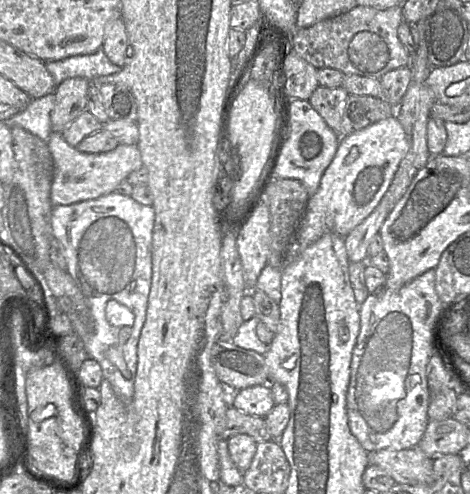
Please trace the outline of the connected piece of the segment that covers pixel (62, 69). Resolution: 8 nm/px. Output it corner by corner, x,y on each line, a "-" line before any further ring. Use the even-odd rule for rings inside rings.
102,48
93,54
77,55
44,63
57,86
69,78
82,77
93,81
99,77
116,74
122,69
108,59

